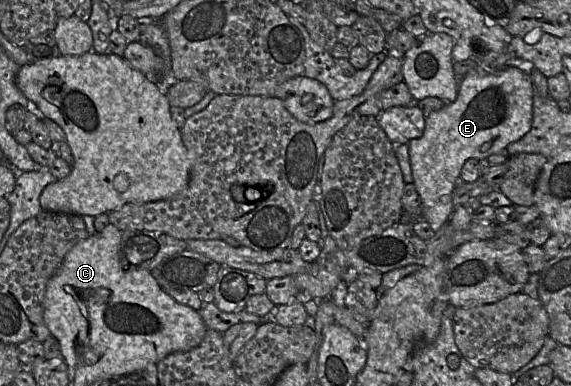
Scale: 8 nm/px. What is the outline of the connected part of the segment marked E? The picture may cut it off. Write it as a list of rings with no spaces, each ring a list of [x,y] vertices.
[[[511,65],[488,75],[468,74],[457,99],[425,119],[424,134],[408,145],[410,169],[421,199],[421,219],[438,231],[454,211],[453,191],[469,158],[487,159],[521,139],[532,127],[534,84],[527,70]]]

